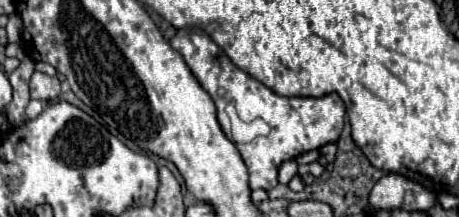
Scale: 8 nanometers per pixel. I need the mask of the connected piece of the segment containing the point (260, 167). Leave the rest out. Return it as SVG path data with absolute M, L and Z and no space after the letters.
M182 28L178 34L170 40L172 48L182 54L184 62L200 82L200 86L210 94L210 98L216 104L218 110L218 122L224 132L230 130L228 116L224 112L228 102L236 102L238 116L242 120L254 120L262 118L272 130L264 138L256 138L250 144L236 144L250 176L250 188L274 188L276 182L276 170L282 162L294 160L296 156L318 150L326 144L338 142L340 132L344 128L344 102L338 94L328 94L322 98L286 98L274 94L270 88L266 88L262 82L240 70L232 60L214 44L214 40L202 30L202 28Z

